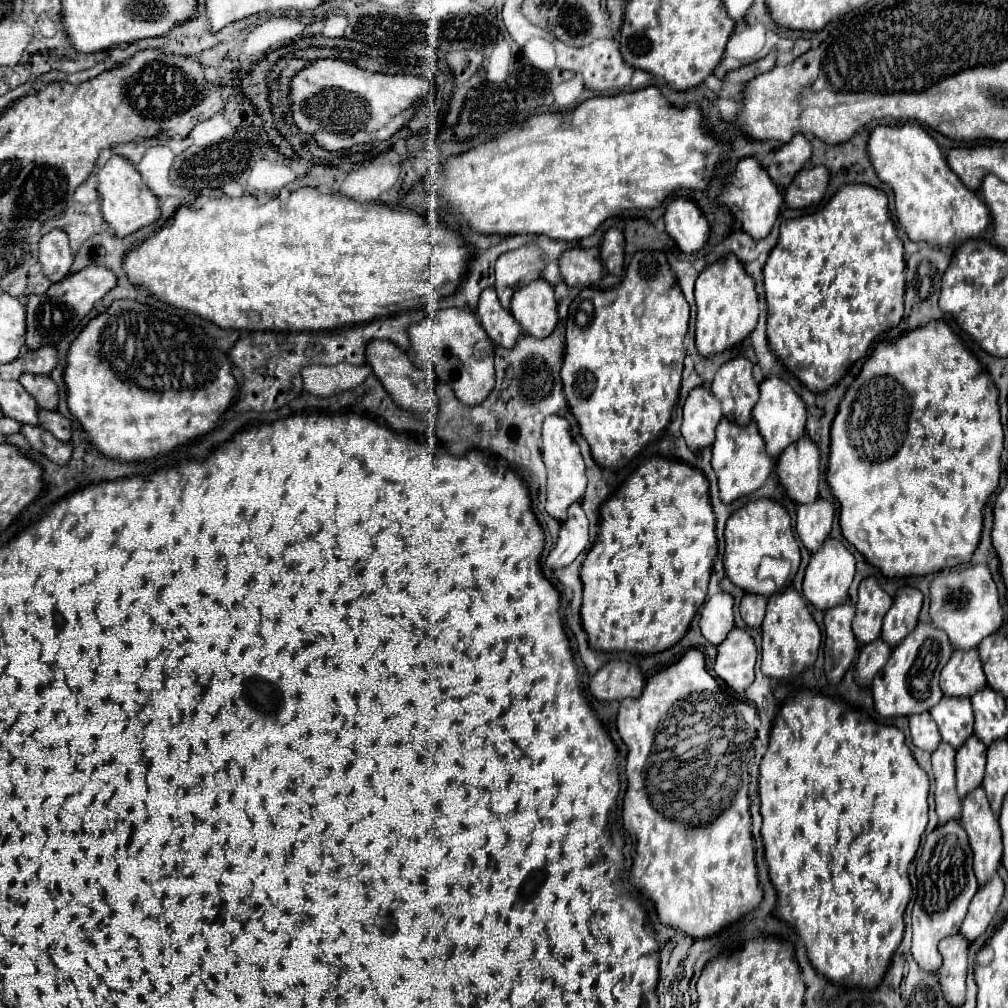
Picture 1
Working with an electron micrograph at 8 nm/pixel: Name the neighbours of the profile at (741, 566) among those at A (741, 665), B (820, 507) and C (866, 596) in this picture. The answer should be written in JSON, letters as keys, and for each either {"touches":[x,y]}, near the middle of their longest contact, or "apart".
{"A":"apart","B":{"touches":[796,535]},"C":"apart"}

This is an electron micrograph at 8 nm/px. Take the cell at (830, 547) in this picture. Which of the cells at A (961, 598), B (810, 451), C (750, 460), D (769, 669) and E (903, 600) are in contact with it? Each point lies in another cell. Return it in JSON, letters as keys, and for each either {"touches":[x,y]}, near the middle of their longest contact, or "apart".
{"A":"apart","B":"apart","C":"apart","D":{"touches":[806,599]},"E":"apart"}

